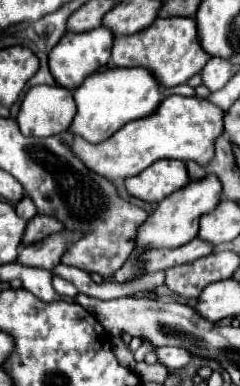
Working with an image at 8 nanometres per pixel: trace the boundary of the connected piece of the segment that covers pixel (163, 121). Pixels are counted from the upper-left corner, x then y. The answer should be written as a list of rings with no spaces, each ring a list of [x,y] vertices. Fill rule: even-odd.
[[[170,95],[162,101],[162,109],[152,117],[132,121],[124,125],[114,137],[92,145],[82,137],[74,135],[72,153],[86,165],[86,169],[106,177],[108,181],[118,181],[126,177],[134,177],[150,167],[158,159],[182,159],[182,161],[196,161],[198,165],[206,165],[214,157],[214,137],[222,135],[224,111],[212,105],[208,99],[198,97],[180,97]]]

